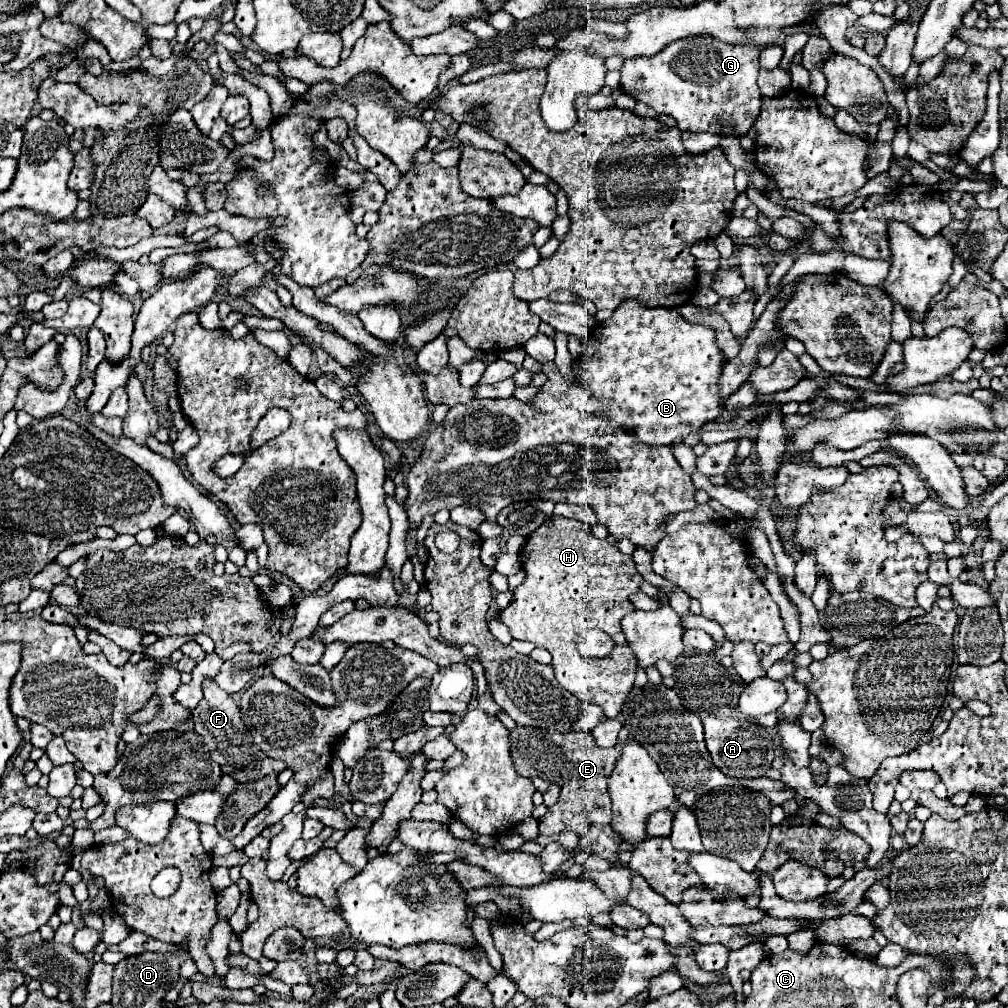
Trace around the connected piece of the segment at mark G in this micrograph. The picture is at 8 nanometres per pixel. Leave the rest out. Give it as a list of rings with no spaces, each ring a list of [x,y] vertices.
[[[694,36],[686,40],[672,42],[664,52],[658,52],[652,58],[636,56],[624,62],[620,68],[620,86],[622,92],[632,96],[634,100],[640,100],[648,104],[658,114],[668,114],[678,120],[680,130],[690,132],[712,132],[718,136],[746,136],[748,130],[754,126],[758,114],[762,96],[756,86],[758,78],[758,56],[760,46],[756,44],[724,44],[712,36]]]

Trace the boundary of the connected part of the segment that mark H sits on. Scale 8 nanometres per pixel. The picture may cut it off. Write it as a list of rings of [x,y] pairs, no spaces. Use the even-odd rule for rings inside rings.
[[[550,516],[536,532],[526,538],[526,544],[520,554],[522,570],[526,572],[524,582],[512,590],[512,602],[496,614],[496,620],[504,622],[516,640],[530,640],[538,648],[544,648],[552,654],[554,676],[568,692],[572,692],[582,704],[598,704],[608,718],[616,718],[622,708],[628,692],[632,690],[636,676],[636,660],[634,654],[626,648],[626,640],[620,628],[620,620],[636,610],[630,602],[630,594],[638,592],[644,578],[636,570],[632,556],[620,554],[616,546],[610,542],[602,542],[592,536],[592,530],[582,520]],[[586,628],[606,628],[606,634],[616,642],[614,650],[606,658],[584,658],[580,656],[576,644],[584,635]]]

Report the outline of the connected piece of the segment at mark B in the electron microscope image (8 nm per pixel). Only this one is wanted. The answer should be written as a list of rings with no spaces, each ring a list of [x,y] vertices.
[[[628,300],[624,304],[620,304],[614,314],[604,320],[604,328],[600,330],[598,336],[594,336],[592,340],[586,340],[586,356],[582,358],[582,364],[584,364],[584,378],[582,378],[582,386],[590,388],[592,390],[592,396],[596,396],[596,400],[602,404],[602,410],[598,412],[598,416],[602,420],[614,420],[616,424],[620,424],[624,428],[624,432],[628,432],[632,438],[640,440],[642,444],[648,444],[648,446],[664,446],[664,444],[674,444],[678,438],[686,438],[690,432],[696,432],[704,422],[710,422],[710,420],[716,420],[722,412],[722,400],[718,398],[718,376],[722,372],[722,366],[724,366],[724,358],[716,346],[716,338],[714,338],[714,330],[708,328],[708,326],[698,326],[698,324],[688,324],[676,308],[646,308],[634,300]]]

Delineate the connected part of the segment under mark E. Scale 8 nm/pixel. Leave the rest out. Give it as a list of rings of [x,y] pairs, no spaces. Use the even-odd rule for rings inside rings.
[[[514,728],[510,732],[512,756],[520,776],[540,776],[552,780],[562,788],[558,802],[548,808],[548,812],[538,820],[540,834],[556,836],[564,830],[576,832],[582,840],[582,848],[588,852],[602,854],[610,864],[620,864],[620,836],[612,832],[610,818],[610,796],[608,796],[608,776],[620,758],[620,744],[612,750],[598,748],[592,732],[544,732],[538,728]]]

